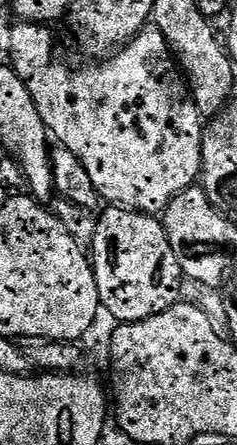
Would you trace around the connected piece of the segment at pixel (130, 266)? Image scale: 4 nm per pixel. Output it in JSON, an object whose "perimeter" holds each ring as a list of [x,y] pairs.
{"perimeter":[[[109,208],[98,217],[97,222],[98,231],[91,249],[93,275],[95,284],[104,291],[104,301],[111,304],[119,322],[142,322],[174,306],[182,297],[183,262],[179,252],[169,242],[162,219],[140,210]]]}

